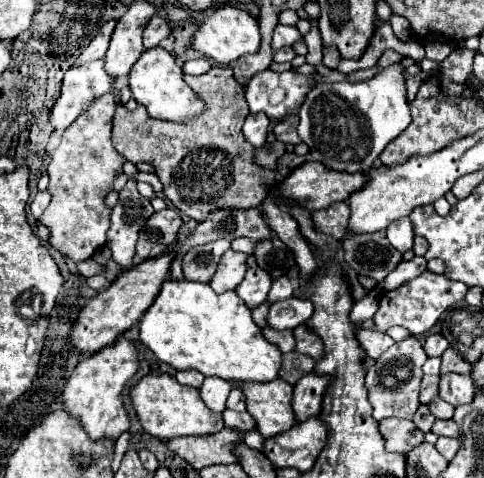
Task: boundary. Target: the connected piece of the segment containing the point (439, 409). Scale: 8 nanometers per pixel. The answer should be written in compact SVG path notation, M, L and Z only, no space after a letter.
M436 397L428 407L436 419L452 419L454 417L454 407L450 407L450 403L446 403L440 397Z

